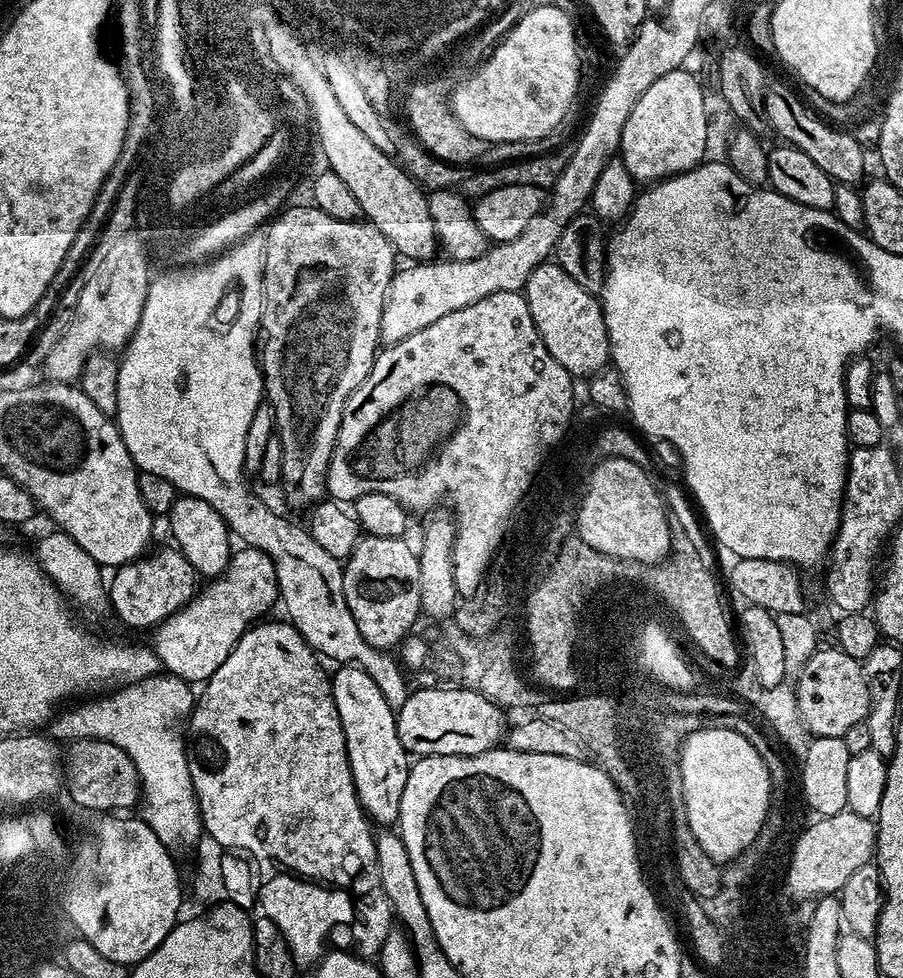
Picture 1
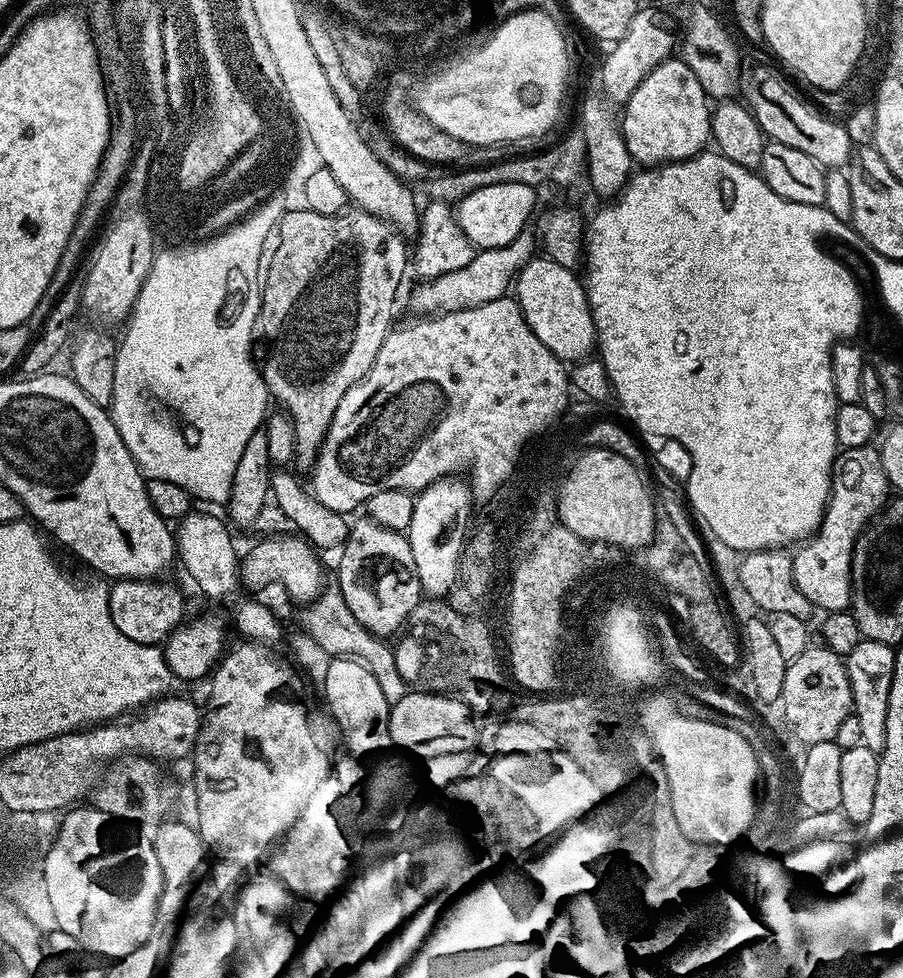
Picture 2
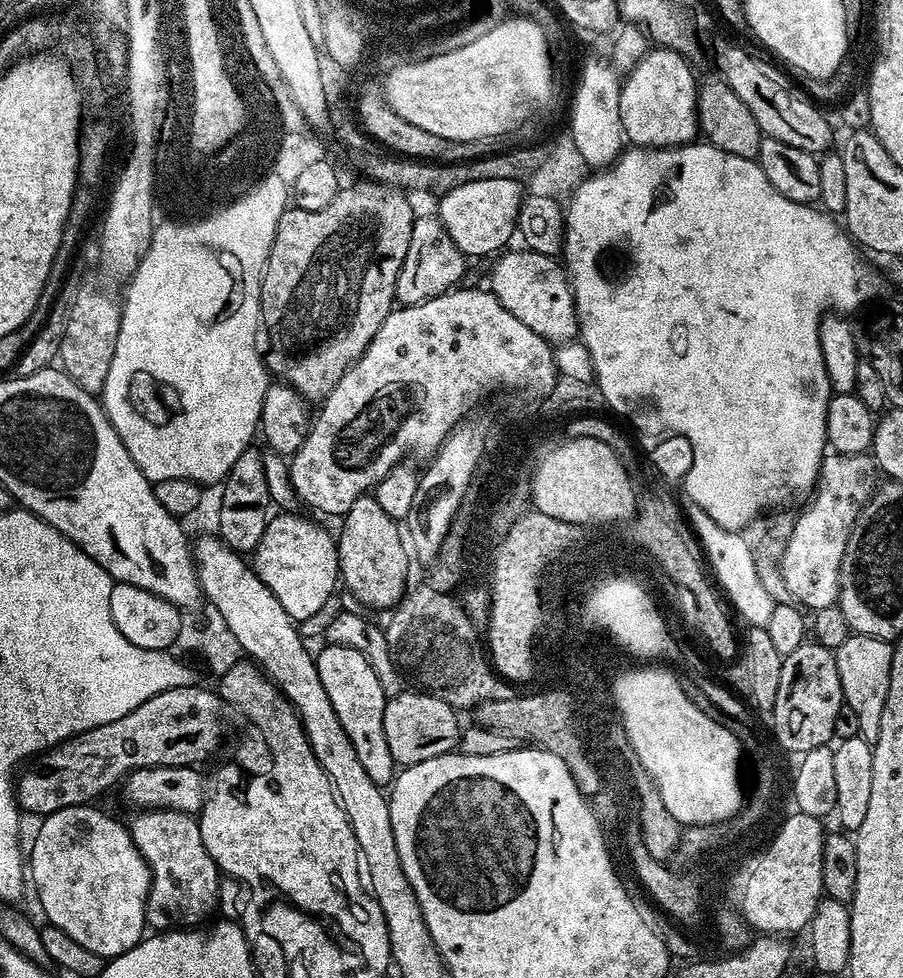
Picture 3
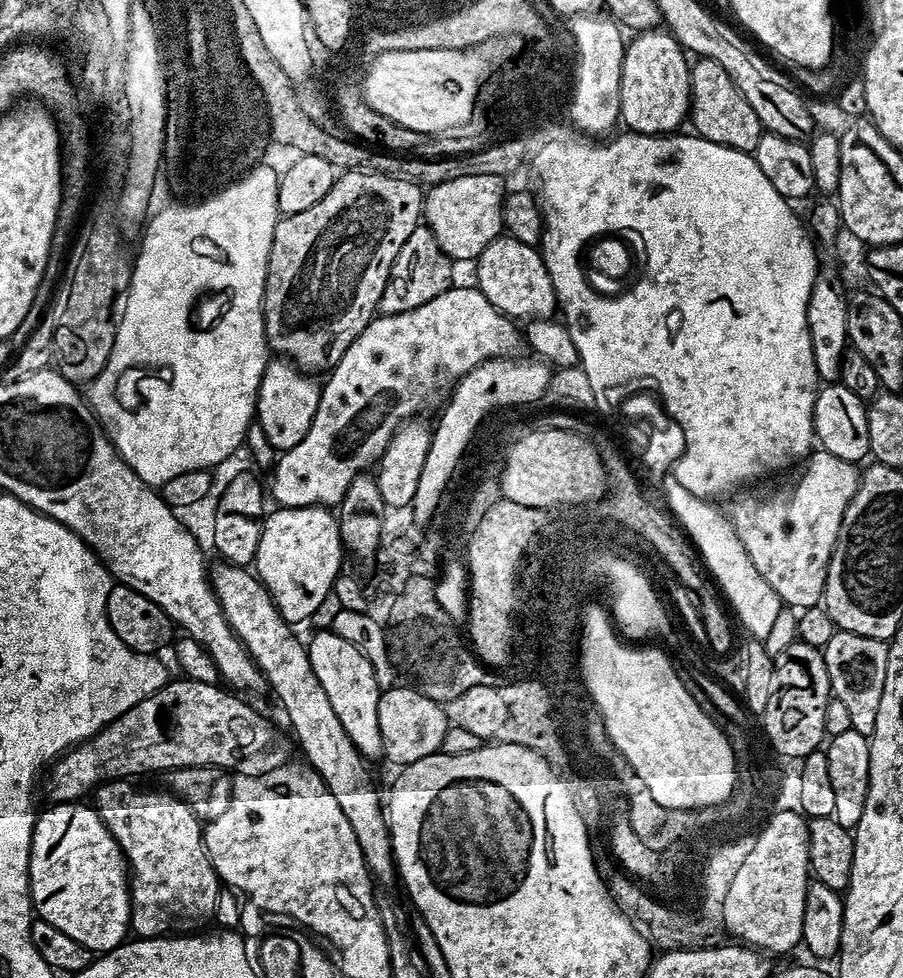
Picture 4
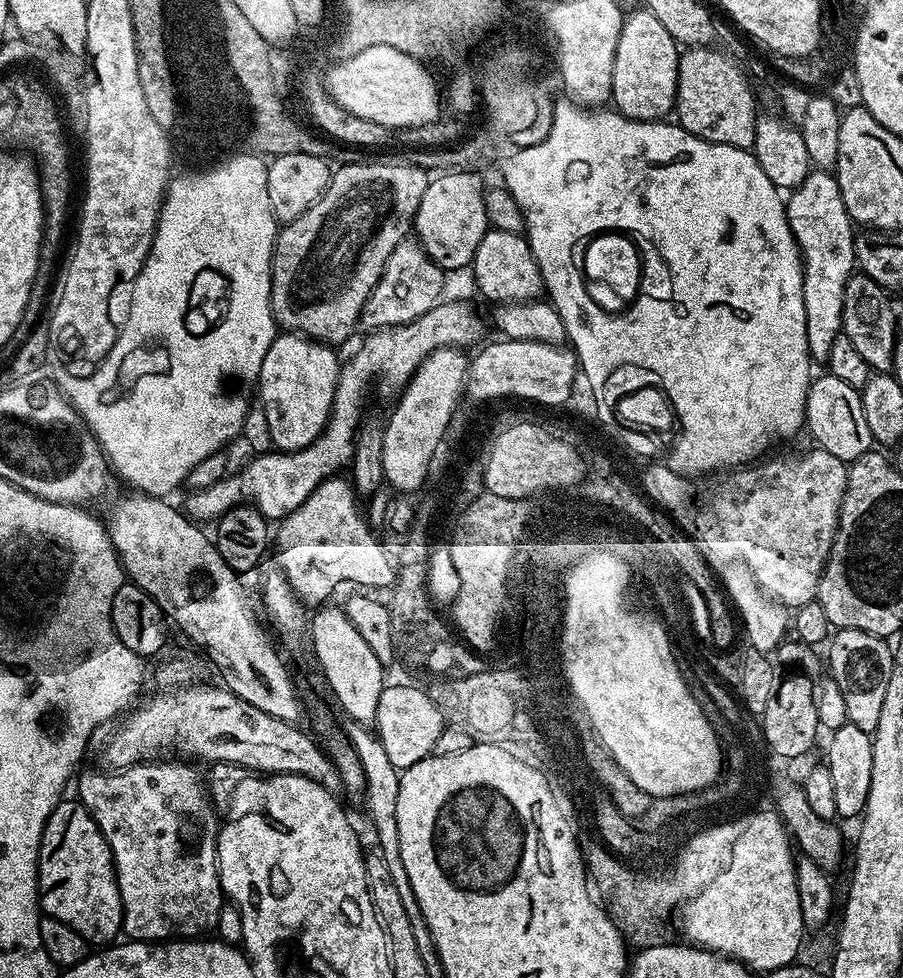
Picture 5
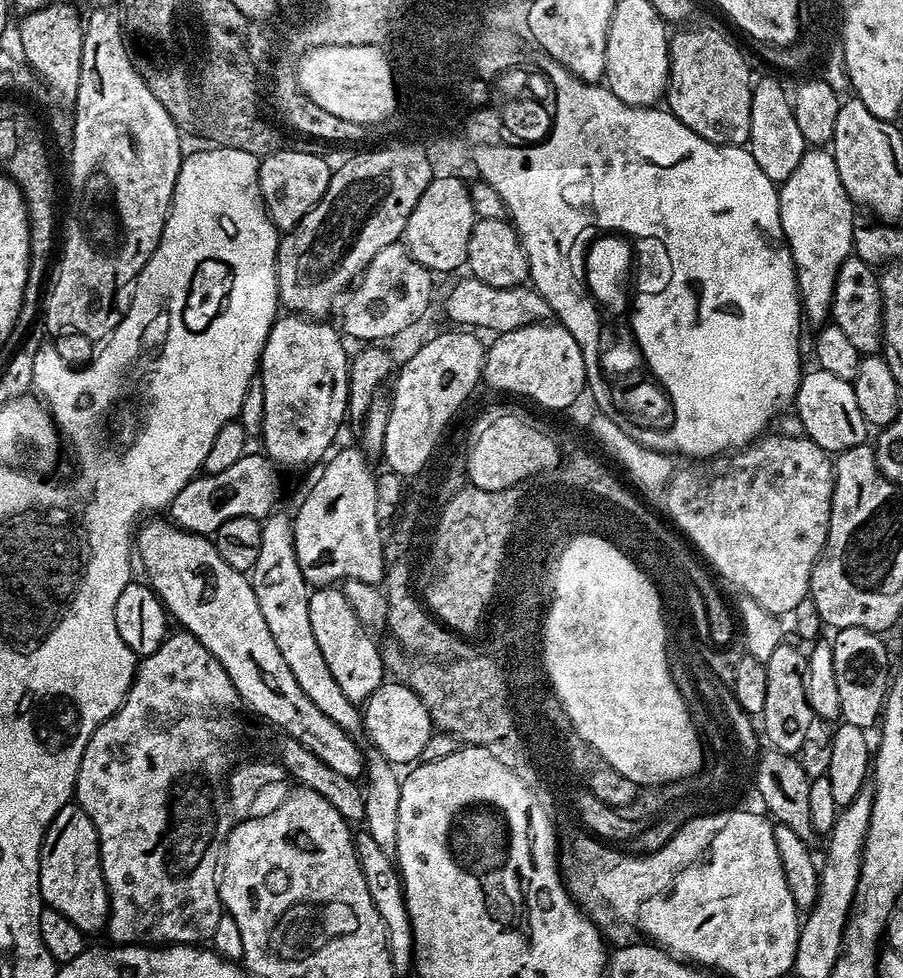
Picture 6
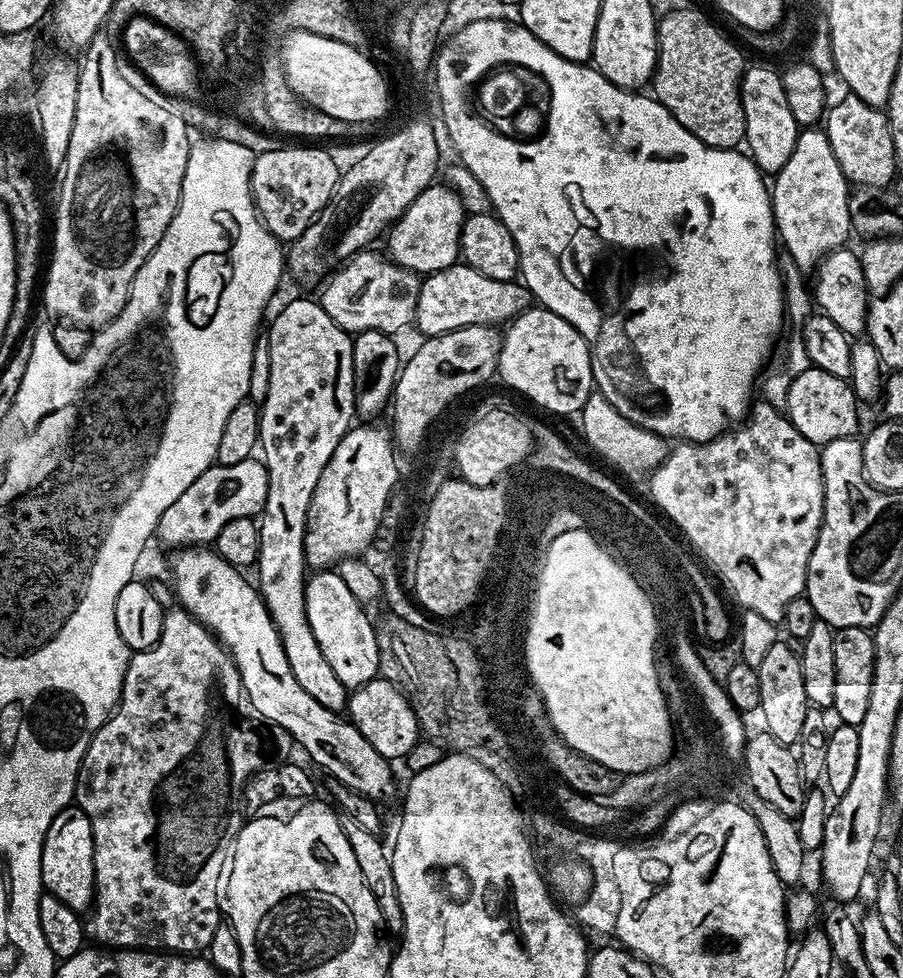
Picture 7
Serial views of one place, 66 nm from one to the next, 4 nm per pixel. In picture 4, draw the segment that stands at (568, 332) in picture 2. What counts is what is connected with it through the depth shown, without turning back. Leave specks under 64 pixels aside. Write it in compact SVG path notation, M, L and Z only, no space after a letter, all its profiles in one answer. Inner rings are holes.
M501 234L474 261L476 267L475 287L499 311L520 322L537 318L548 318L557 311L554 282L550 282L550 270L546 270L546 262L539 247L518 242L518 238Z

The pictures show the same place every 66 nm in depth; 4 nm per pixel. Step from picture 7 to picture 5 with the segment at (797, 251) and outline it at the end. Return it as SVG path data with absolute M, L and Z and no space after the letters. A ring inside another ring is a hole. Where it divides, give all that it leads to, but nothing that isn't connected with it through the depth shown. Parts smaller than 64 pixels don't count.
M828 170L809 171L806 179L794 189L786 200L786 211L790 230L800 247L800 259L804 261L804 281L802 282L802 302L806 306L806 342L808 353L813 361L827 361L830 346L834 346L834 338L842 332L842 298L846 294L846 282L854 274L856 262L856 237L850 214L846 210L846 202L842 202L842 190L838 186L835 175Z

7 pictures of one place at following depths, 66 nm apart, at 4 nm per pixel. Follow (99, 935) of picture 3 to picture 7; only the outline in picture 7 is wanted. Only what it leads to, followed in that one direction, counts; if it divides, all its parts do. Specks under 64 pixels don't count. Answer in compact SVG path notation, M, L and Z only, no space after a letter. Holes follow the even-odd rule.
M63 808L50 822L42 846L42 882L47 895L58 898L70 906L70 910L81 914L93 907L96 899L96 879L94 878L94 838L90 818L81 808Z

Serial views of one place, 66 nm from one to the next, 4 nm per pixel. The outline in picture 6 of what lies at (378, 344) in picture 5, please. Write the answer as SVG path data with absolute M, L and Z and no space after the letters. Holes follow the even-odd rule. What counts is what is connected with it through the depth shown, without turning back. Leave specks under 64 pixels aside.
M245 454L238 458L234 465L227 467L220 474L200 474L196 479L189 482L186 486L182 486L182 490L178 490L178 494L172 499L170 505L171 523L177 528L185 528L187 532L197 532L200 536L208 536L215 534L223 523L229 522L231 519L249 516L250 519L263 522L277 511L280 500L280 476L277 465L268 459L267 455L251 456Z

